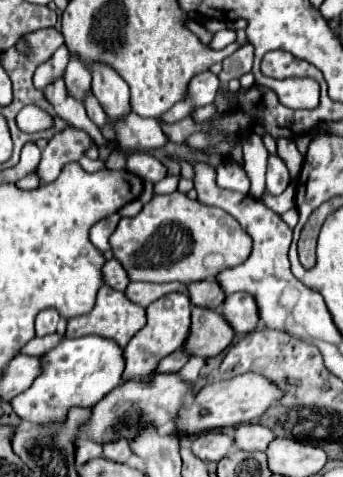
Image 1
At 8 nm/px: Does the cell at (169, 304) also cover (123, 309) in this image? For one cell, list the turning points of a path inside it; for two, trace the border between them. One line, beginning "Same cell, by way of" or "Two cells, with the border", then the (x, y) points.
Two cells, with the border (124, 348), (132, 340), (132, 337), (142, 327), (146, 326), (146, 308)

